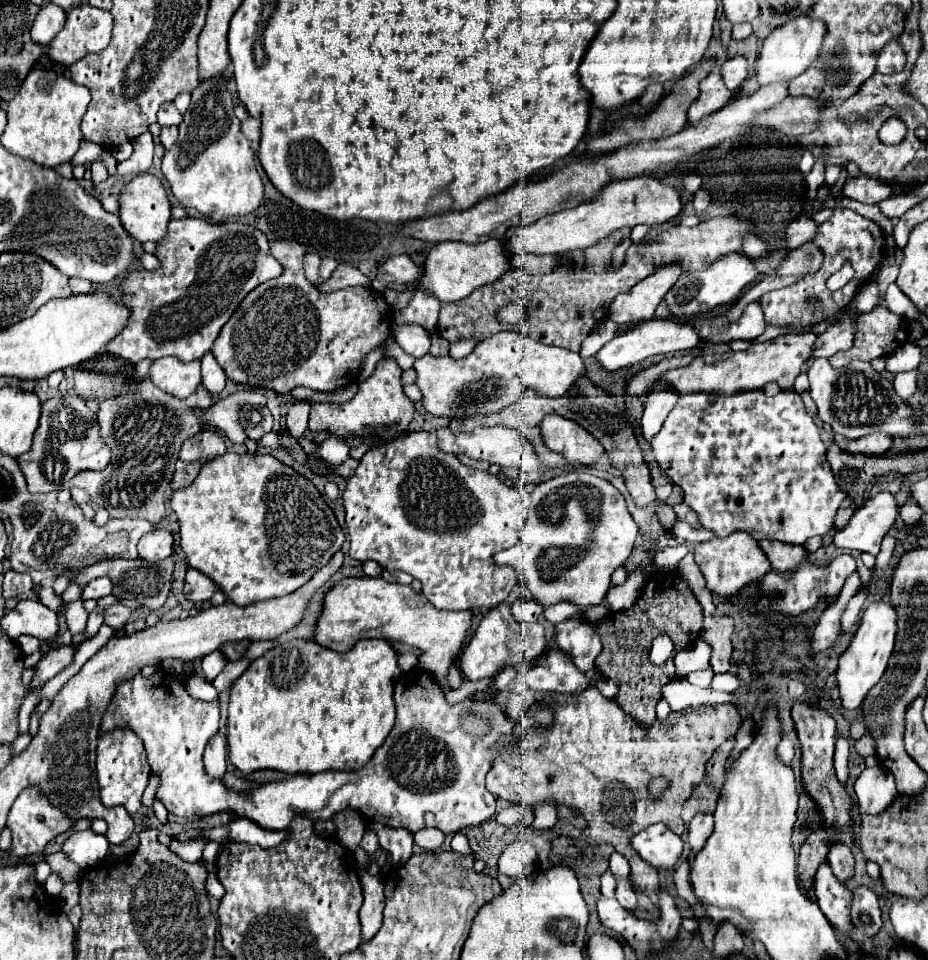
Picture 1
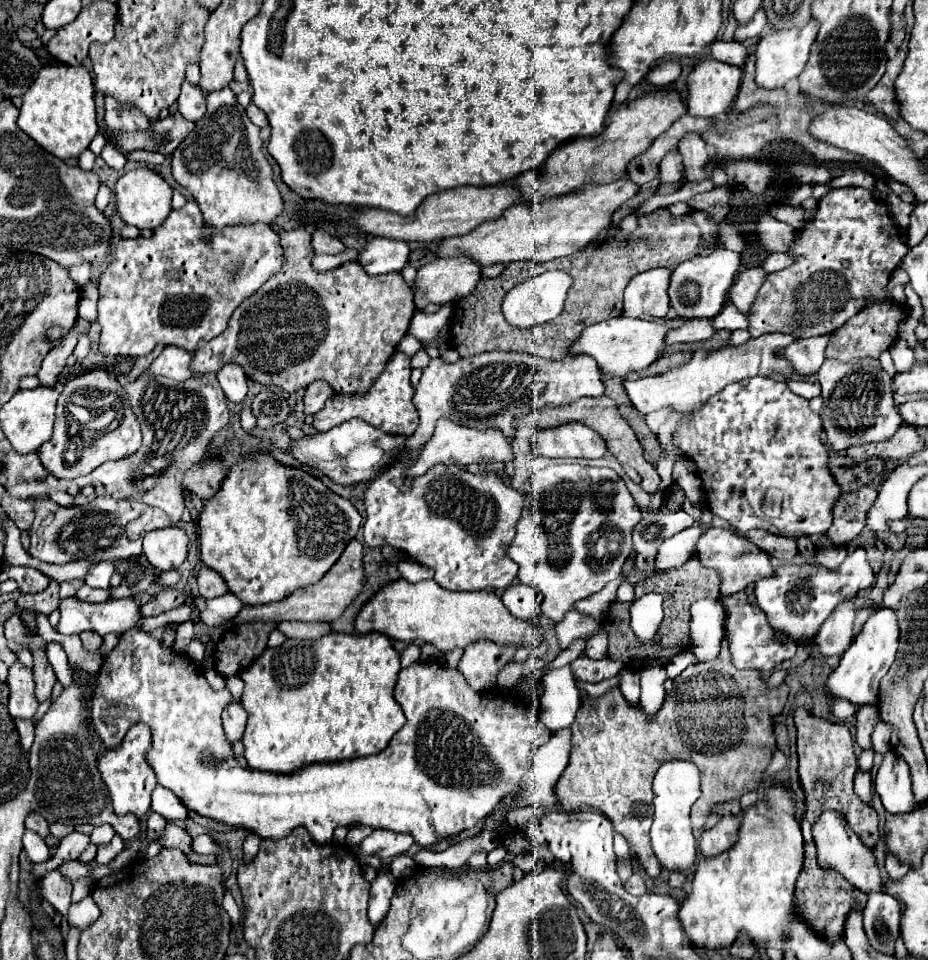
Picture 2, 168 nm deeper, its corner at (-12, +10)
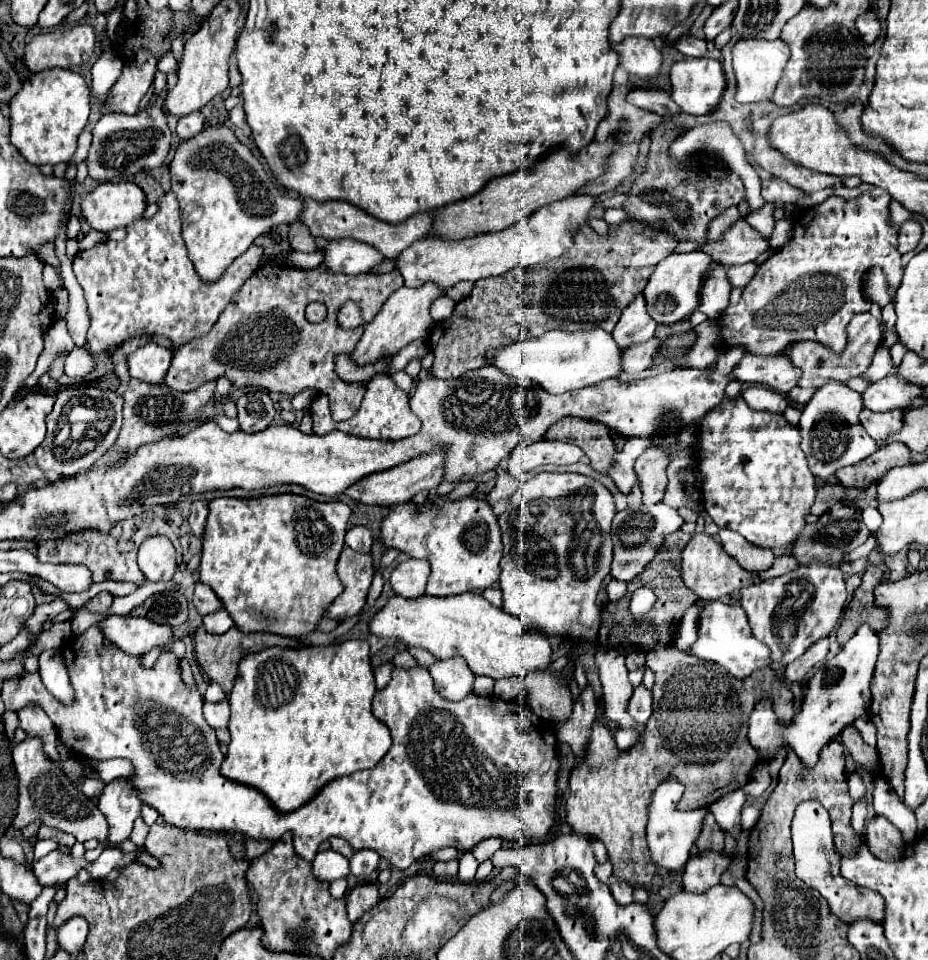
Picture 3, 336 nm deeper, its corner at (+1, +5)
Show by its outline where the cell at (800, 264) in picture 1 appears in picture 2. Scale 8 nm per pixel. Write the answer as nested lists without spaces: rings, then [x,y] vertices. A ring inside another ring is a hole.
[[[779,252],[779,254],[771,254],[763,268],[767,268],[767,272],[777,272],[777,270],[783,270],[787,266],[791,266],[795,262],[795,256],[791,256],[789,252]]]

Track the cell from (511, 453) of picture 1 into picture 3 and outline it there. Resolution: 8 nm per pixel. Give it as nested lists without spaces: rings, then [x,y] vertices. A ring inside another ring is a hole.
[[[426,453],[422,457],[414,457],[410,463],[402,463],[394,469],[372,473],[350,485],[344,495],[348,495],[352,501],[364,503],[364,505],[400,505],[410,501],[418,491],[422,489],[436,489],[442,483],[442,453]]]

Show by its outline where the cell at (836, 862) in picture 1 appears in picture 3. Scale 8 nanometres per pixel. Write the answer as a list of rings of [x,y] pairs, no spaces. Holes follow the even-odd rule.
[[[804,801],[798,805],[794,821],[792,821],[792,843],[794,843],[794,859],[796,859],[796,875],[816,889],[826,901],[830,911],[844,921],[846,925],[858,919],[870,919],[874,923],[884,923],[884,901],[878,893],[860,889],[852,881],[846,881],[840,875],[838,861],[840,855],[834,849],[833,832],[828,811],[818,805],[818,801]]]

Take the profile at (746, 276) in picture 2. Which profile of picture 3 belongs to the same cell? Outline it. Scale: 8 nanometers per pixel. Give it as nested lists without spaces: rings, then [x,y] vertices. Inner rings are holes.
[[[714,267],[706,273],[702,289],[700,289],[700,305],[698,311],[702,311],[708,319],[718,319],[720,313],[730,303],[730,283],[726,277],[726,271],[722,267]]]

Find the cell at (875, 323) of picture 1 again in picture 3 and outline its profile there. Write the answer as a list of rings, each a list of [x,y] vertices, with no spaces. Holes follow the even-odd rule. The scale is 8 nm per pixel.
[[[860,313],[858,317],[854,317],[854,321],[850,321],[848,345],[846,345],[846,351],[842,353],[842,357],[834,357],[834,353],[830,353],[828,349],[822,349],[822,345],[814,345],[814,341],[798,341],[790,347],[788,359],[792,361],[794,367],[798,367],[802,371],[798,387],[818,387],[830,379],[848,381],[852,377],[858,377],[862,373],[862,369],[866,369],[866,365],[870,365],[872,355],[878,349],[878,345],[880,345],[878,321],[870,313]]]

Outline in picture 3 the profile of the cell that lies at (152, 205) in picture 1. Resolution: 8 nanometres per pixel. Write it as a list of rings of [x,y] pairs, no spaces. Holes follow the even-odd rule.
[[[100,183],[82,199],[82,217],[96,231],[110,231],[138,221],[146,209],[144,193],[136,183]]]

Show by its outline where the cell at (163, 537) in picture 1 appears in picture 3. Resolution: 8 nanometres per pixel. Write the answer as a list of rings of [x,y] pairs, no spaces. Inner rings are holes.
[[[148,537],[138,551],[140,571],[148,581],[170,581],[176,571],[176,549],[168,537]]]

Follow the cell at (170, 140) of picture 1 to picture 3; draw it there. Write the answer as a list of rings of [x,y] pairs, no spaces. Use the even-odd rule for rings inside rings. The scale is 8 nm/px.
[[[166,87],[158,93],[156,103],[146,105],[144,109],[136,111],[134,115],[126,113],[108,113],[102,115],[94,127],[94,139],[90,153],[86,157],[88,175],[94,181],[120,181],[138,171],[160,167],[170,151],[172,133],[166,125],[166,113],[162,111],[162,101],[166,95]]]

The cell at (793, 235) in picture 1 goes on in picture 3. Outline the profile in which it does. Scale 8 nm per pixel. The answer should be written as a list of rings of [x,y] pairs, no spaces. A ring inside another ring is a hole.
[[[736,221],[730,229],[724,231],[718,241],[702,247],[702,251],[708,253],[714,263],[720,265],[742,265],[754,261],[766,249],[768,243],[746,221]]]

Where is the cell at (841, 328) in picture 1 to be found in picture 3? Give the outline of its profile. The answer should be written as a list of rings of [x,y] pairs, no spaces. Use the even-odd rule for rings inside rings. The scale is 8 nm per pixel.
[[[746,353],[730,375],[734,381],[760,383],[782,395],[798,383],[798,369],[794,369],[784,355],[754,357],[752,353]]]

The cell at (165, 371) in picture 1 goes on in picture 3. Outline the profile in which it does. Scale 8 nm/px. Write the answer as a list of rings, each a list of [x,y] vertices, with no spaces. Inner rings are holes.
[[[150,341],[144,347],[130,353],[128,357],[130,377],[136,377],[144,383],[162,383],[162,375],[166,375],[170,357],[172,357],[170,349]]]

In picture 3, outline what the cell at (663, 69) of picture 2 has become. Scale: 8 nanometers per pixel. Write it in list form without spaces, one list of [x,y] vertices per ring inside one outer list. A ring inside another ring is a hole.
[[[624,37],[620,43],[612,43],[612,49],[620,55],[620,67],[626,73],[634,73],[638,77],[658,75],[662,55],[654,41],[646,37]]]

